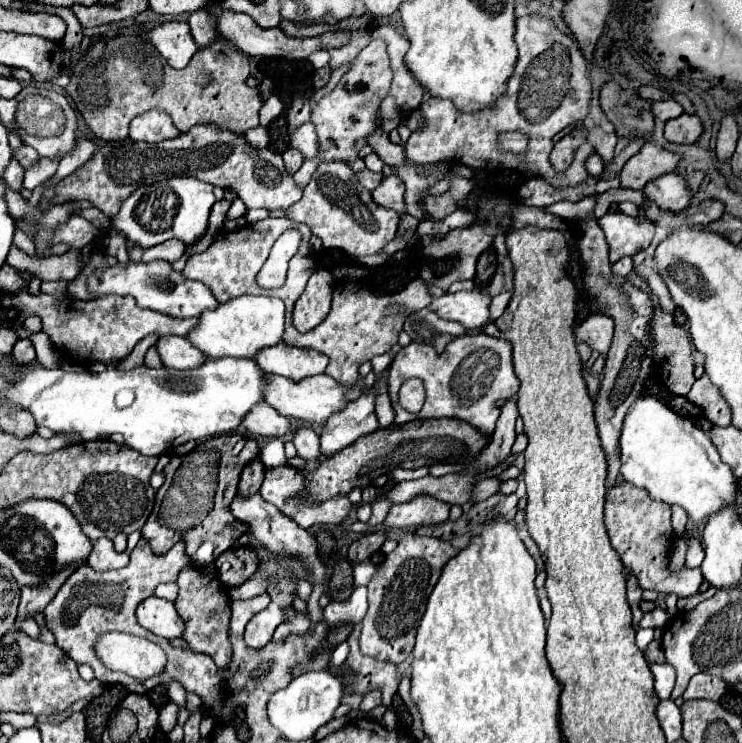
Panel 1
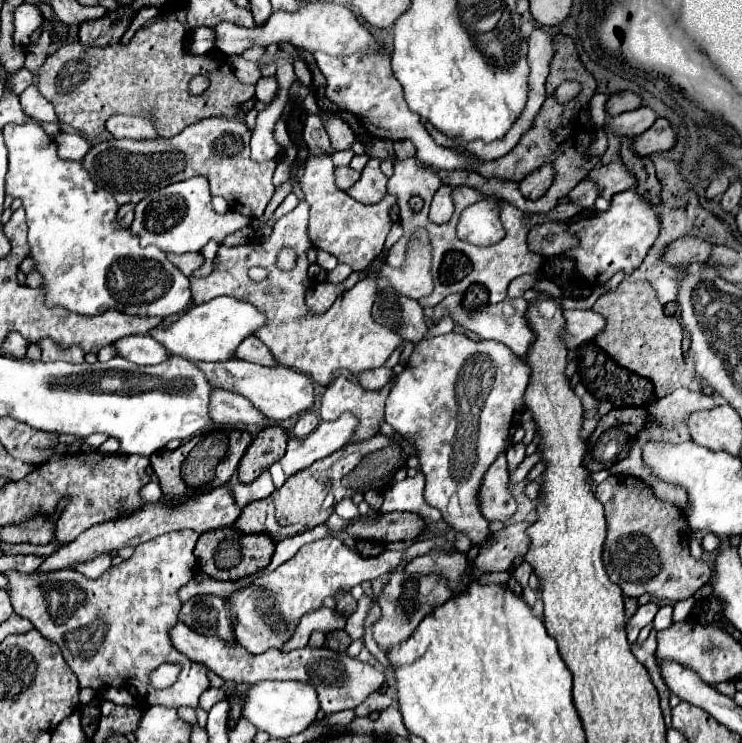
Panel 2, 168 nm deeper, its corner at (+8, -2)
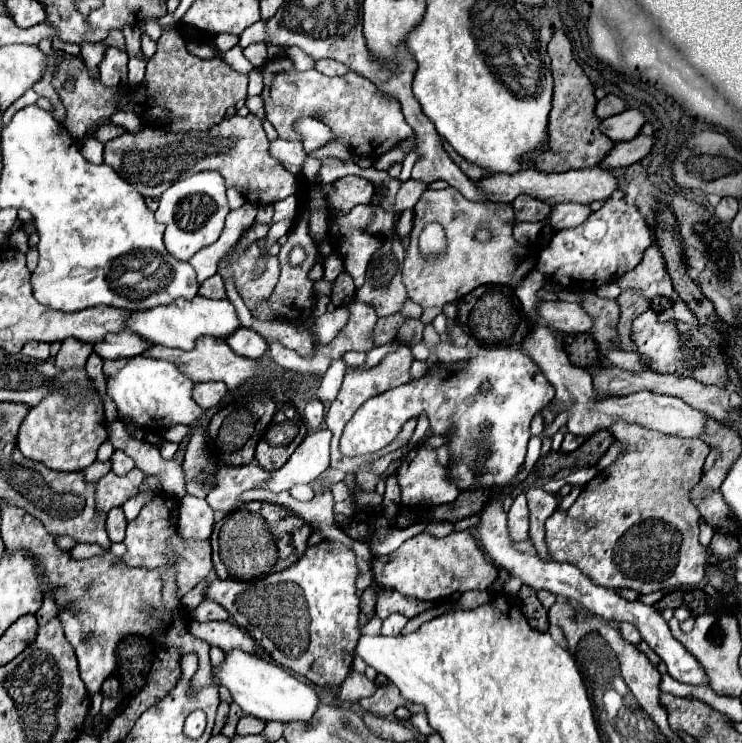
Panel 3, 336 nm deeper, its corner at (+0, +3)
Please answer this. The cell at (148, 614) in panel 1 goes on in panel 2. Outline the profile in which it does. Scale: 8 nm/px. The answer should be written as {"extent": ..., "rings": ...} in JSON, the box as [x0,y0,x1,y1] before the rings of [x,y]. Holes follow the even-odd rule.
{"extent":[170,623,384,713],"rings":[[[178,623],[172,631],[170,631],[172,643],[174,647],[188,655],[188,659],[204,663],[210,671],[214,671],[218,677],[222,677],[224,681],[236,681],[236,683],[260,683],[264,679],[278,679],[278,681],[302,681],[302,683],[310,683],[316,693],[318,693],[318,701],[320,701],[320,709],[324,713],[336,713],[336,711],[344,711],[344,709],[354,709],[358,707],[370,693],[378,691],[380,685],[384,683],[384,673],[360,663],[358,659],[352,659],[348,655],[336,653],[332,649],[314,649],[314,647],[304,647],[304,649],[294,649],[290,653],[280,653],[278,649],[270,649],[266,653],[254,655],[250,651],[246,651],[242,645],[238,645],[236,641],[226,643],[224,639],[218,637],[206,637],[206,635],[198,635],[196,631],[192,631],[190,627]]]}

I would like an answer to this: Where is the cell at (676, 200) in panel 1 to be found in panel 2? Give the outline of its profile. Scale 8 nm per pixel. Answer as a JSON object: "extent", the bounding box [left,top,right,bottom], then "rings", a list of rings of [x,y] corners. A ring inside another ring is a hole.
{"extent":[562,189,660,285],"rings":[[[636,189],[622,191],[614,195],[610,207],[606,211],[594,211],[582,215],[578,221],[570,225],[570,233],[578,237],[578,245],[570,247],[562,253],[566,259],[574,259],[574,273],[590,281],[592,285],[606,283],[614,273],[624,271],[632,273],[642,259],[648,255],[660,231],[658,209],[644,201]]]}

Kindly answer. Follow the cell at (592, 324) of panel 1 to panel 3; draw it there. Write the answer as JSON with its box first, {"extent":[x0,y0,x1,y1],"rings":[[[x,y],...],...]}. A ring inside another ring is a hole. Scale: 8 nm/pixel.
{"extent":[538,302,594,334],"rings":[[[542,302],[538,306],[550,328],[562,334],[584,334],[592,330],[594,318],[576,302]]]}

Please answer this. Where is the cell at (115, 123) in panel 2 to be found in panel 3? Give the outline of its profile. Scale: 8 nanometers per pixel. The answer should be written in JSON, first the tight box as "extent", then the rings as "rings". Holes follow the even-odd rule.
{"extent":[110,112,144,132],"rings":[[[118,112],[118,114],[114,114],[114,118],[110,118],[110,120],[112,120],[112,124],[124,128],[126,132],[140,132],[140,130],[144,128],[142,120],[140,120],[134,112]]]}

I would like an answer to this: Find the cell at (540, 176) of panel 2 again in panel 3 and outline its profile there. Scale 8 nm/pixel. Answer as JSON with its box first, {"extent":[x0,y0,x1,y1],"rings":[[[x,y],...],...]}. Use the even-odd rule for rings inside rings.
{"extent":[512,194,552,222],"rings":[[[520,194],[512,202],[512,206],[514,206],[514,212],[516,212],[516,220],[518,222],[540,222],[552,210],[550,202],[544,202],[540,198],[532,198],[532,196],[526,196],[526,194]]]}

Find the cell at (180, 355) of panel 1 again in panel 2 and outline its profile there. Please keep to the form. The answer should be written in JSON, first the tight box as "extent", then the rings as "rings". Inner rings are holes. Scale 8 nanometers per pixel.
{"extent":[114,335,168,365],"rings":[[[132,335],[126,339],[118,339],[114,345],[118,357],[128,359],[136,365],[156,365],[168,359],[168,351],[150,335]]]}

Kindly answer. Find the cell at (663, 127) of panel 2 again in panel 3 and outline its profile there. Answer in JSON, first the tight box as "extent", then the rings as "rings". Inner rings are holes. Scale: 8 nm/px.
{"extent":[602,124,656,168],"rings":[[[646,124],[644,130],[640,130],[640,134],[634,140],[626,140],[626,142],[616,142],[614,150],[602,160],[602,168],[626,168],[632,166],[636,162],[640,162],[642,158],[646,158],[652,150],[652,146],[656,144],[656,130],[652,124]]]}

